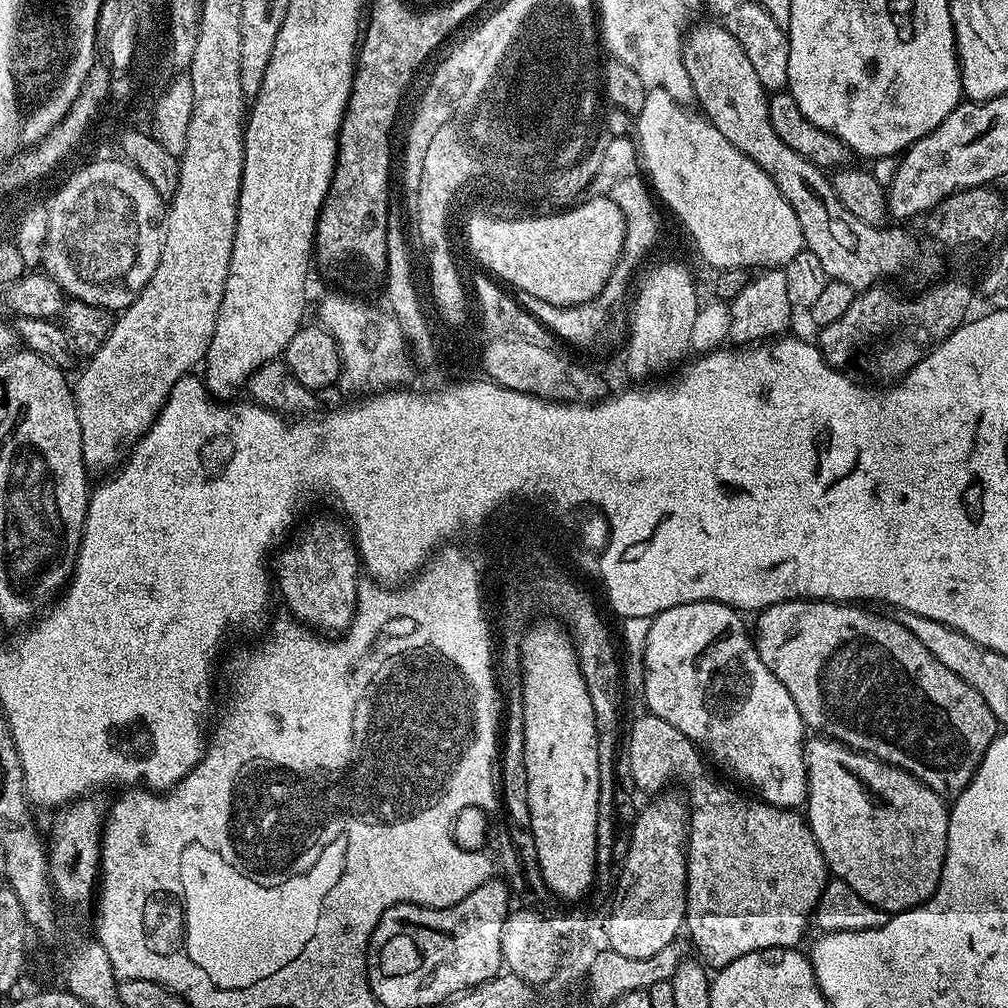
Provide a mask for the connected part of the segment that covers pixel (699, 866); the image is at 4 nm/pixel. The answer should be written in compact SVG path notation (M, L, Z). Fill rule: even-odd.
M651 714L643 715L633 722L632 729L628 732L628 772L632 775L632 780L638 787L652 792L648 794L656 794L661 790L667 789L664 787L671 780L677 780L688 791L688 796L686 795L686 861L688 867L688 886L684 890L684 914L686 917L686 932L692 935L692 940L696 943L697 950L700 951L698 953L699 959L709 969L719 970L746 954L796 948L799 945L799 940L803 938L808 924L810 928L810 917L815 913L816 903L820 900L822 890L827 886L830 879L828 864L824 861L822 850L810 830L807 819L799 811L789 810L787 808L776 808L772 804L765 804L759 798L753 798L751 800L750 797L743 796L742 793L735 792L734 789L727 788L724 784L719 784L708 773L708 768L704 765L705 757L702 755L701 749L693 744L690 738L686 738L686 734L682 734L682 730L674 730L674 726L670 726L670 722L662 722L662 718L658 718L657 716Z

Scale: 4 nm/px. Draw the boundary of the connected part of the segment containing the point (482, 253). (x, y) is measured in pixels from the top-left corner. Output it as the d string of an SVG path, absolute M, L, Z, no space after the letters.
M600 194L597 200L587 200L577 203L566 214L553 220L532 220L525 224L476 221L476 225L466 231L468 248L476 255L477 262L484 267L481 269L487 270L493 277L498 274L508 276L512 282L530 286L532 292L547 296L551 304L563 308L569 308L571 304L588 304L599 297L618 262L623 248L624 216L614 200L607 195Z

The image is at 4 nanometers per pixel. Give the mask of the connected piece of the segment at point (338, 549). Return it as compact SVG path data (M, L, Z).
M320 520L310 525L304 537L280 556L280 588L293 612L289 613L299 623L324 634L343 633L356 612L358 553L349 529L341 524Z

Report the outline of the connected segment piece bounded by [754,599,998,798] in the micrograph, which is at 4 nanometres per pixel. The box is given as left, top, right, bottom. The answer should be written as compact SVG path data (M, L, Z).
M783 600L772 604L757 615L760 617L756 620L756 632L754 628L756 652L770 670L770 674L774 674L774 678L778 678L778 682L782 682L786 690L790 690L790 698L794 698L794 706L798 706L800 717L805 725L811 731L812 728L816 731L813 733L836 740L855 752L867 752L878 760L894 764L903 772L909 772L913 778L937 792L938 795L955 798L972 781L990 742L998 734L994 714L990 706L986 706L986 698L982 698L982 694L978 694L974 686L958 678L954 670L946 670L946 666L942 666L942 662L938 662L938 658L934 658L934 654L930 654L930 650L926 650L926 646L922 646L922 642L918 642L918 638L914 638L914 634L910 634L910 630L906 630L906 626L902 626L899 619L892 617L891 620L888 616L879 616L878 613L867 612L864 608L867 607L831 600Z

